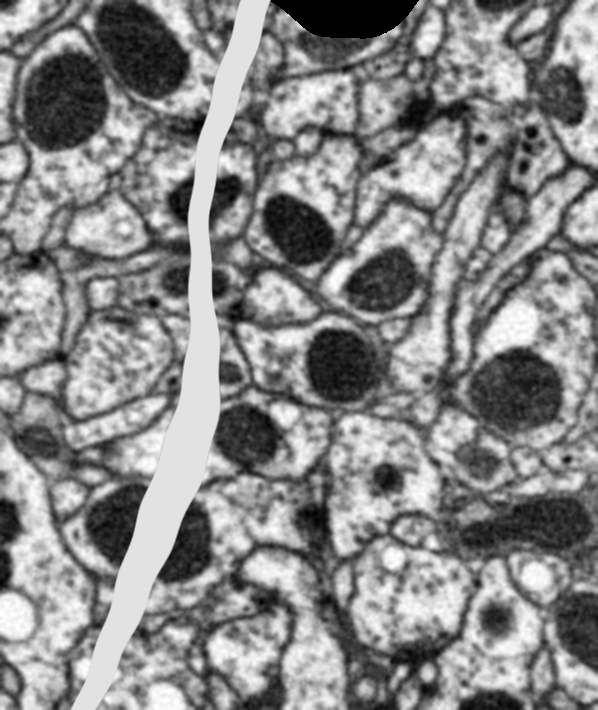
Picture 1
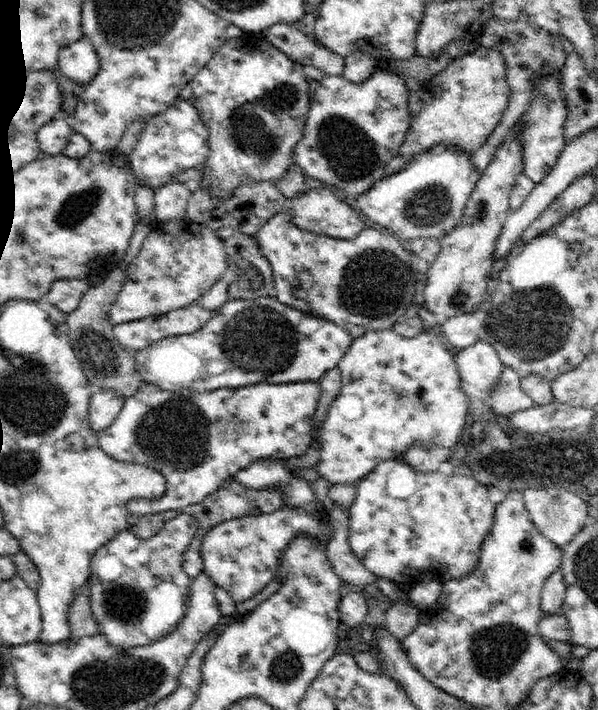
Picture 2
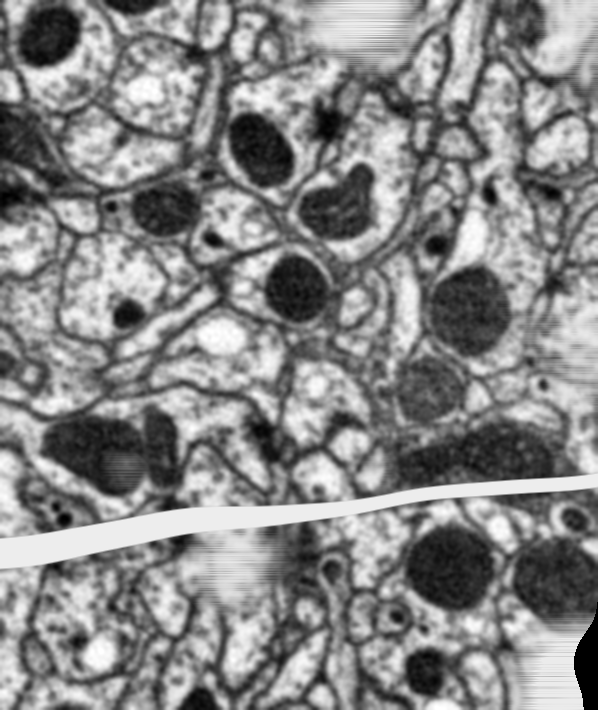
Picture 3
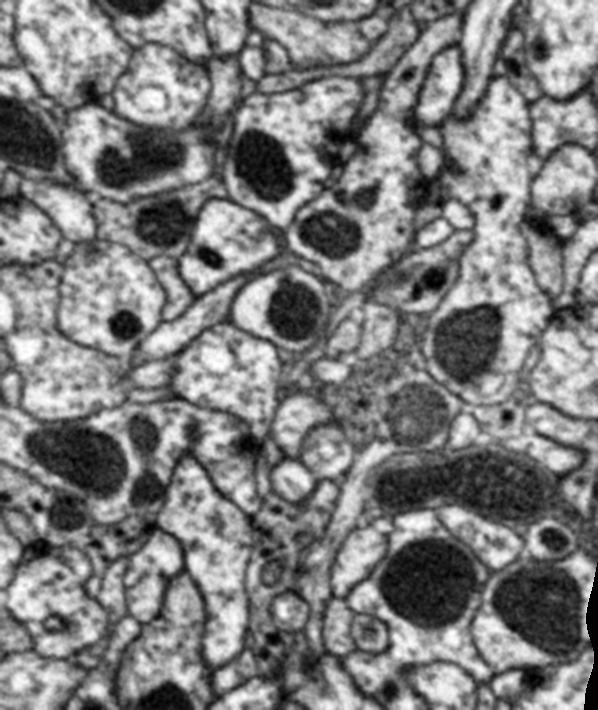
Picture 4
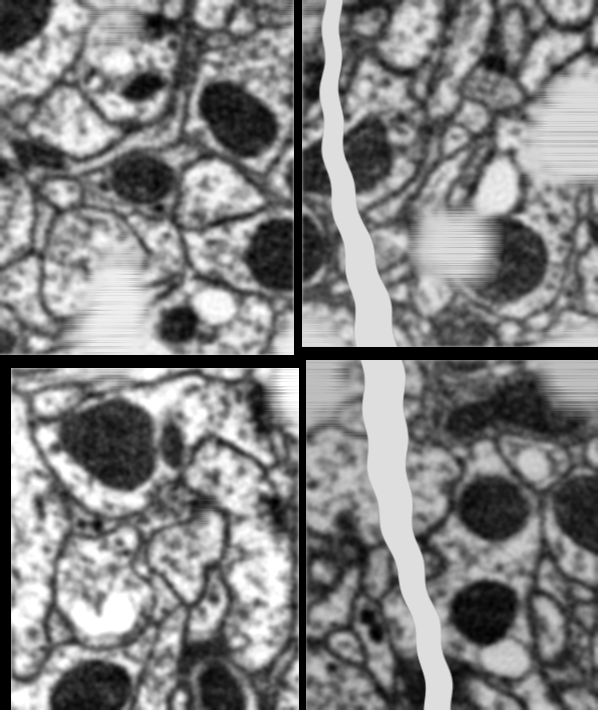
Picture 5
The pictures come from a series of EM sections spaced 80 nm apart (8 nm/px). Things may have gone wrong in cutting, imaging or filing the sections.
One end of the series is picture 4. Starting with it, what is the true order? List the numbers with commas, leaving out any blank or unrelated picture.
4, 3, 5, 1, 2

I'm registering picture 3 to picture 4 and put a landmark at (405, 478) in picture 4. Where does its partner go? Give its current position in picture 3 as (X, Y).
(421, 453)

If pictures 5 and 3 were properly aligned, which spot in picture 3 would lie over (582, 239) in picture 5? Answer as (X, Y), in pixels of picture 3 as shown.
(544, 298)

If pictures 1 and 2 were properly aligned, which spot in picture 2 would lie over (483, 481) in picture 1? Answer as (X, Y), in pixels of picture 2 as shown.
(499, 408)

